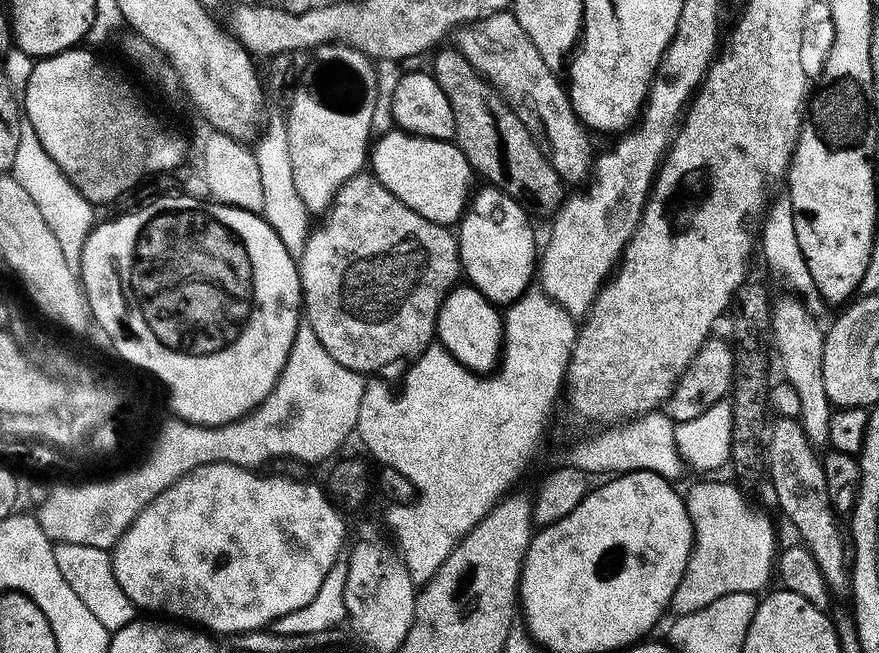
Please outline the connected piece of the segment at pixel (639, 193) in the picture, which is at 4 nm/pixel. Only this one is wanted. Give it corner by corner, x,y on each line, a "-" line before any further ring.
685,4
684,5
684,7
682,8
682,14
678,14
678,22
676,23
676,33
673,34
672,41
670,41
670,43
668,43
668,48
664,51
664,56
660,59
660,67
656,69
656,75
653,76
652,83
649,84
649,86
648,86
648,99
647,99
647,101
646,101
646,103
645,103
645,105
638,117
638,126
633,126
629,129
627,129
627,131
625,131
623,133
623,135
621,135
619,137
619,139
617,139
617,140
620,140
620,139
621,140
618,141
617,144
613,146
613,148
608,148
605,150
604,153
601,154
601,156
599,153
599,155
597,155
595,157
594,167
591,170
590,179
587,181
587,184
586,184
586,187
588,186
588,189
586,189
585,192
578,192
578,191
582,191
582,190
573,191
576,193
574,193
573,196
571,193
571,195
569,195
567,197
567,199
565,199
564,203
561,204
560,207
556,209
556,211
554,213
554,219
556,219
556,221
553,222
552,229
550,229
548,232
548,245
546,245
545,248
543,245
542,251
539,253
539,256
538,256
538,284
539,284
539,287
543,290
543,292
546,293
546,295
548,295
549,298
552,299
553,302
555,302
558,306
562,306
563,308
565,308
565,310
567,310
568,313
571,314
574,318
583,318
588,315
588,312
592,308
592,304
596,300
597,294
599,294
601,288
604,287
605,280
607,280
608,277
612,275
616,265
619,264
620,256
624,252
624,247
628,245
629,238
634,234
634,230
640,224
640,216
644,213
644,205
645,205
645,203
652,191
652,182
653,182
653,180
656,179
656,174
657,174
657,171
660,167
660,161
665,159
666,153
670,147
670,143
672,142
672,140
674,138
674,133
677,131
678,121
681,119
681,116
682,116
682,109
685,107
685,105
687,105
689,103
690,97
693,95
693,93
695,93
696,89
699,88
701,80
704,79
705,74
707,74
707,72
708,72
708,67
710,67
710,65
712,65
712,61
713,61
714,57
717,55
718,40
717,40
717,44
716,44
716,35
718,35
719,32
720,32
720,14
716,9
714,9
710,6
692,6
692,4

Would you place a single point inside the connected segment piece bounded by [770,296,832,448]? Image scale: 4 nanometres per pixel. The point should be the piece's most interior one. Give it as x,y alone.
798,338

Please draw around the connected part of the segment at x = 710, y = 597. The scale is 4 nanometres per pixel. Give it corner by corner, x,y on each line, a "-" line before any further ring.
716,478
701,479
704,480
701,484
694,485
686,492
688,513
692,519
692,553
686,562
682,582
678,582
678,590
674,590
671,611
676,616
702,610
704,606
726,594
742,591
763,593
769,587
768,579
773,579
774,576
778,547
776,548
776,528
772,525
771,518
762,509
748,504
747,498
734,485
727,484
724,480
712,479

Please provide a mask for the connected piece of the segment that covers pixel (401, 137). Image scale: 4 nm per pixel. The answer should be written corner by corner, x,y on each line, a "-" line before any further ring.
403,130
395,131
386,133
380,141
377,139
371,145
371,175
375,176
378,182
382,182
382,186
386,186
390,194
394,194
394,198
406,202
410,210
422,214
422,218
435,224
455,225
463,216
465,208
468,207
470,193
473,191
474,173
466,154
462,154
462,150
452,140
435,140
429,136
414,136

